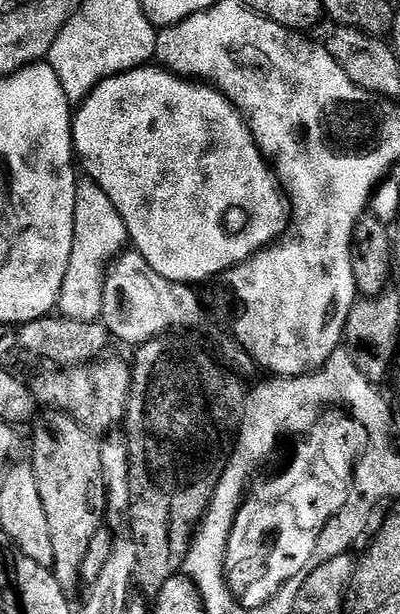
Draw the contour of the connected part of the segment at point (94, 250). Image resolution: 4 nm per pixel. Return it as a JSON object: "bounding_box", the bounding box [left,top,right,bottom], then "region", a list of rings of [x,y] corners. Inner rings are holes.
{"bounding_box":[58,180,129,322],"region":[[[90,180],[76,187],[74,208],[74,244],[70,252],[70,264],[62,281],[58,310],[63,317],[79,322],[94,322],[103,312],[104,281],[109,269],[129,245],[126,224],[118,216],[118,208],[110,204],[110,196]]]}

